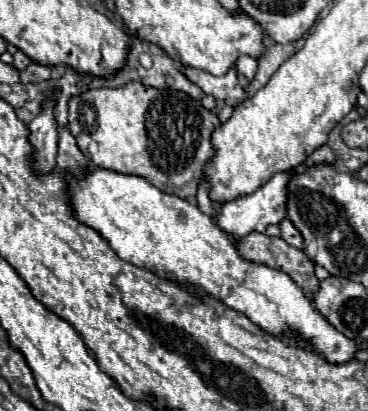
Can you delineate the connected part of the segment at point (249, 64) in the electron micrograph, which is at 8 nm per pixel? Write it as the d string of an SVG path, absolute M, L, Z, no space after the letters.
M243 54L243 56L237 58L235 68L237 68L239 74L247 76L249 80L253 80L253 76L255 76L255 72L257 72L257 60L251 58L251 56L247 56L247 54Z

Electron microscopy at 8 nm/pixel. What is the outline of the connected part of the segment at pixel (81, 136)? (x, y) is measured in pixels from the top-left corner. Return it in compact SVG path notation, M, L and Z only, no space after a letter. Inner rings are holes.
M129 82L123 88L99 88L89 90L81 96L73 96L69 100L69 132L75 136L79 150L89 158L91 164L107 170L115 170L121 174L137 174L151 182L165 194L175 194L179 198L187 198L197 192L199 180L203 176L203 168L213 156L211 132L219 124L219 118L205 110L199 100L189 98L183 92L173 90L157 90L143 86L139 82ZM89 142L97 144L97 152L89 152Z

